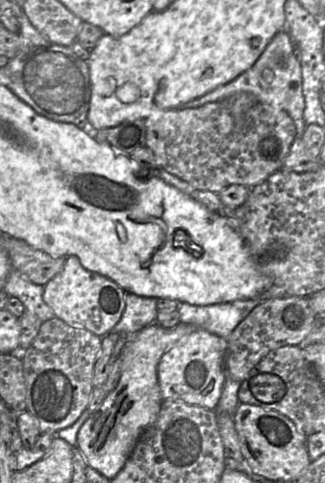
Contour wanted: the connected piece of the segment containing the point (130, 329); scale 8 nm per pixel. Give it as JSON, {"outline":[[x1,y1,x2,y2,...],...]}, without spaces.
{"outline":[[125,294,125,309,111,332,132,336,145,327,156,323,158,314,157,299]]}

